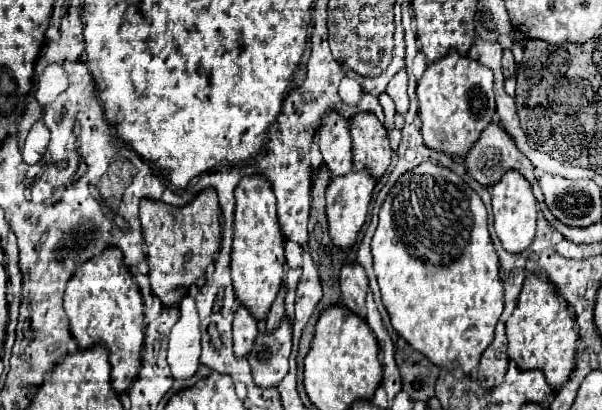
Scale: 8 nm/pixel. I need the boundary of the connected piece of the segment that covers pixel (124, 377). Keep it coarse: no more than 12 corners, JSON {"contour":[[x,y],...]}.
{"contour":[[106,248],[70,278],[80,348],[110,352],[122,394],[140,370],[144,302],[124,254]]}

